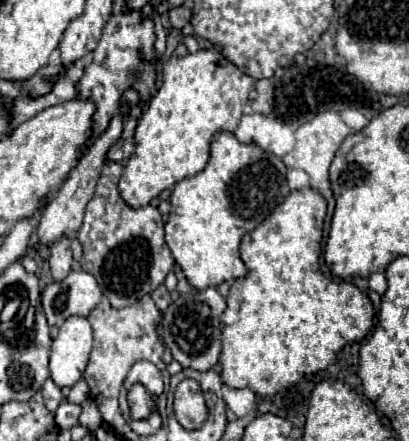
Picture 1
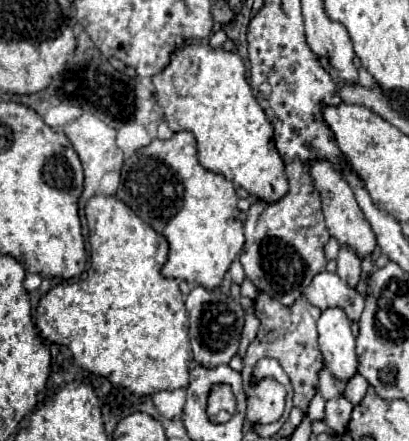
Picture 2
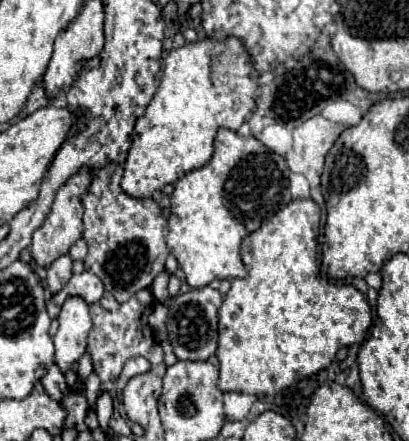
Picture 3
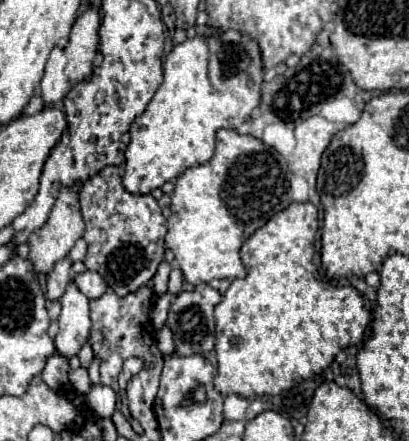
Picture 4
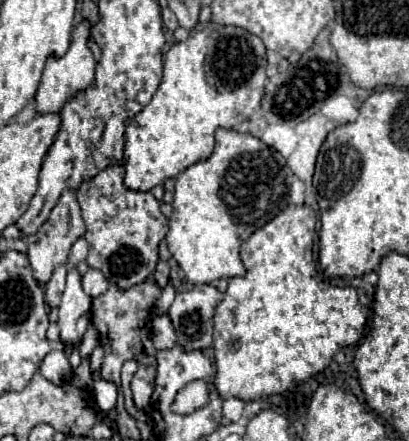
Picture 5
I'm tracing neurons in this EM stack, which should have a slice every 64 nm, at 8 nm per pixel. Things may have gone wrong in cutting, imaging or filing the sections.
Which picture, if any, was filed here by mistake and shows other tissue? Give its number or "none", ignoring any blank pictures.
none

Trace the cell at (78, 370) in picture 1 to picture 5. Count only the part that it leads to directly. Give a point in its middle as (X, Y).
(75, 306)

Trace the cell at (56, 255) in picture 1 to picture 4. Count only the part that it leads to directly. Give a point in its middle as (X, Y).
(58, 278)

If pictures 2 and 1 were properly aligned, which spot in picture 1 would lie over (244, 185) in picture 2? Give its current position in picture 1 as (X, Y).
(164, 185)

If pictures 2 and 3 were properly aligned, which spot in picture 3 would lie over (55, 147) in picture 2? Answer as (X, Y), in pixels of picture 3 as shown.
(353, 147)

